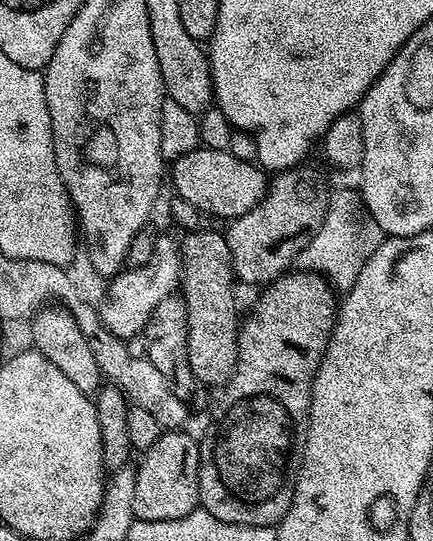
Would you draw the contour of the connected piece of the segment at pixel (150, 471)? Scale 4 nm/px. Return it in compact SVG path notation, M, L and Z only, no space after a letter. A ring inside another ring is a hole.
M186 433L179 435L180 442L161 440L150 449L143 451L141 458L144 459L136 466L136 483L134 484L134 515L137 519L145 522L174 520L197 509L200 501L200 442Z

